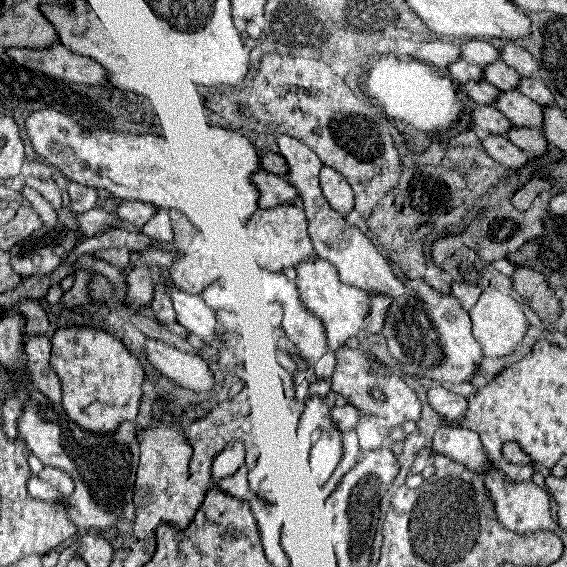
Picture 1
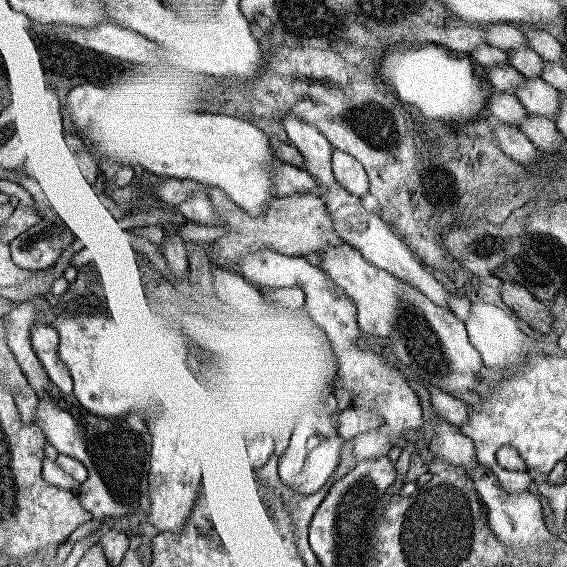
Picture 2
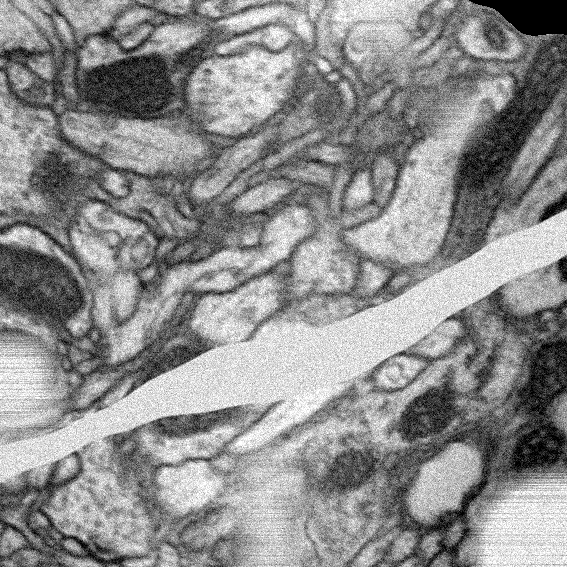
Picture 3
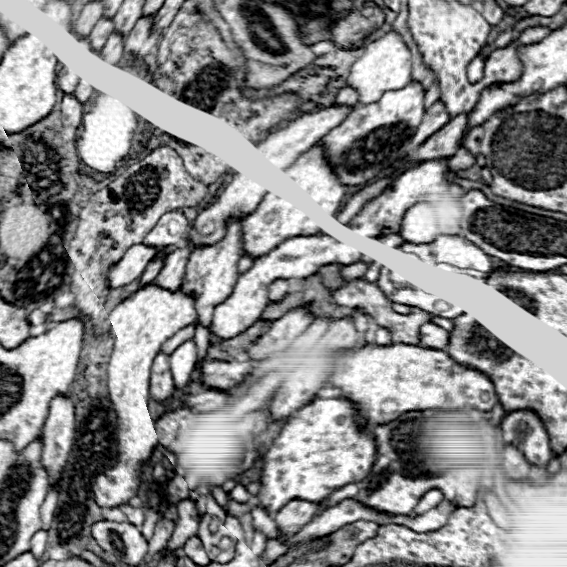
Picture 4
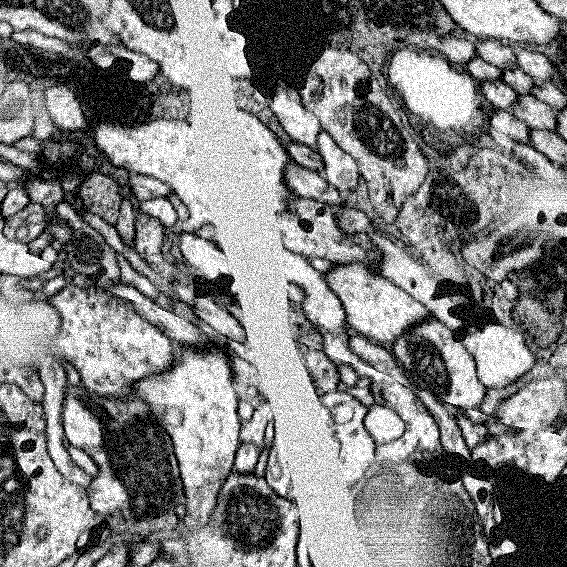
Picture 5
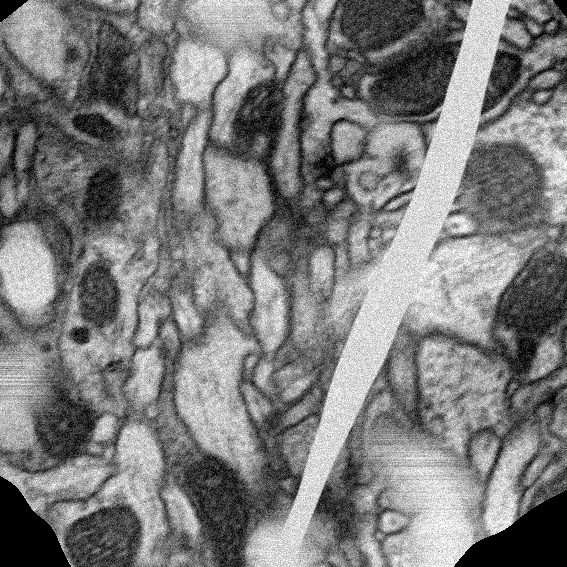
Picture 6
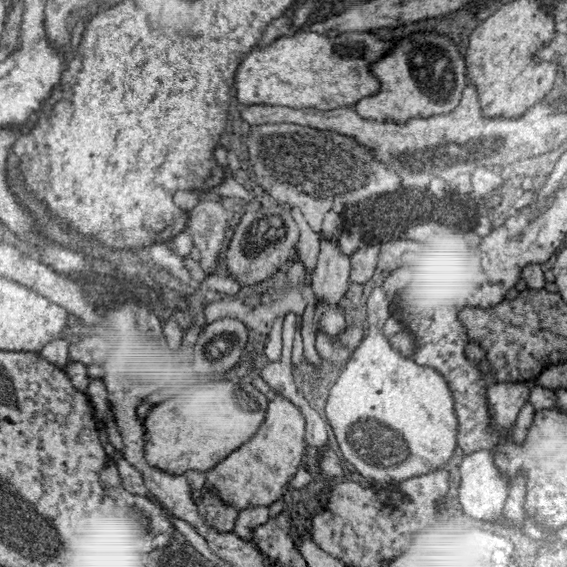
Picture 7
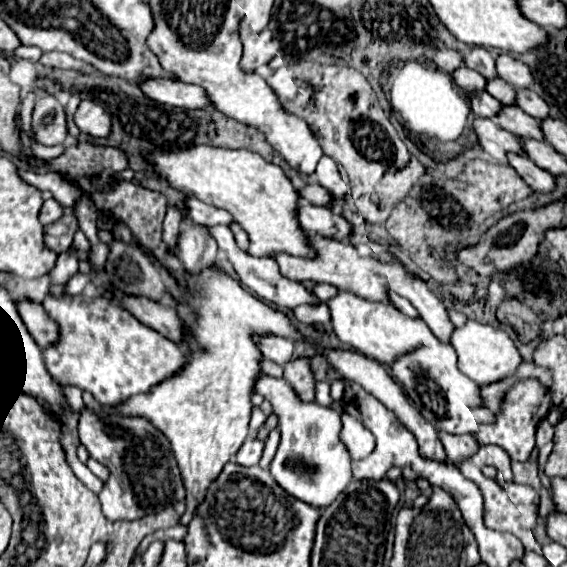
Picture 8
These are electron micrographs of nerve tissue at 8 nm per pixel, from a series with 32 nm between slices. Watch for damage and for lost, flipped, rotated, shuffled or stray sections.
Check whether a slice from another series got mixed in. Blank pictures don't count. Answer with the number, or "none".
7

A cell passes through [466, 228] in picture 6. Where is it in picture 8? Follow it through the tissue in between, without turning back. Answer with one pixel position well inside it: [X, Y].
[250, 454]

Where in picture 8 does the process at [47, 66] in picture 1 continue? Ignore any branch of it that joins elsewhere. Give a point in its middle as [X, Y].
[176, 94]

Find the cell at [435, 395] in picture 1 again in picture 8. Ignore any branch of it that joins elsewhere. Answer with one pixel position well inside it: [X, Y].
[458, 448]

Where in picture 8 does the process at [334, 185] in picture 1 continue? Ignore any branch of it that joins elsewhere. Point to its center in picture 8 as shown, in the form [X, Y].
[326, 170]

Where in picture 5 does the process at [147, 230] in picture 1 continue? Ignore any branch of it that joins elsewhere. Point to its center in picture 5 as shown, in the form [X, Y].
[157, 208]

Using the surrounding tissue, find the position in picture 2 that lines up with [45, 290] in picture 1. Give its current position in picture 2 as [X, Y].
[48, 283]

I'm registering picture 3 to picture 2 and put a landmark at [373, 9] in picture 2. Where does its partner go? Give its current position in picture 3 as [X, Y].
[538, 437]

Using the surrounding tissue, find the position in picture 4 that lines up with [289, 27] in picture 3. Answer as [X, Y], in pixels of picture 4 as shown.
[282, 524]

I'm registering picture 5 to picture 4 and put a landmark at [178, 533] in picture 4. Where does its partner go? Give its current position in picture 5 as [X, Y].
[30, 180]

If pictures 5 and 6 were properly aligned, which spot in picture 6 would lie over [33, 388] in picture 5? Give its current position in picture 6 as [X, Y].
[545, 413]

